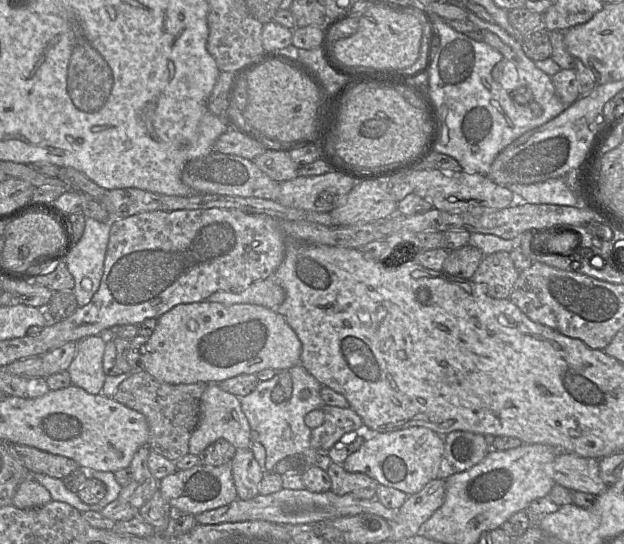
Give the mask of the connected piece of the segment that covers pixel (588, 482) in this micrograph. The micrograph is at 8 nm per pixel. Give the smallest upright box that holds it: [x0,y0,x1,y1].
[551,452,608,496]

